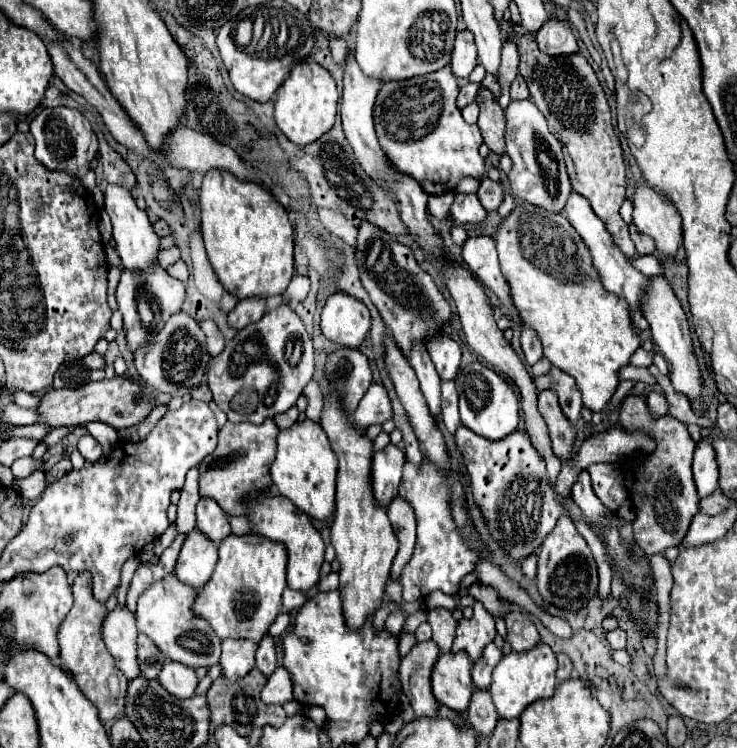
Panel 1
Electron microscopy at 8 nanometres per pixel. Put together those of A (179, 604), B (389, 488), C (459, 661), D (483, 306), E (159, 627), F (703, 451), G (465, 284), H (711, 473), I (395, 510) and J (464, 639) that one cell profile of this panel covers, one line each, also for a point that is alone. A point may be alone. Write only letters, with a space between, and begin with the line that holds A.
A E
B
C
D G
F H
I
J

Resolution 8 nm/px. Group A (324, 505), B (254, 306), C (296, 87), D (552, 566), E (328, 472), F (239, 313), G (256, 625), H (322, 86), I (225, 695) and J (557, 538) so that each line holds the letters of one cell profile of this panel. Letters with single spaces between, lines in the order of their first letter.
A E
B F
C H
D J
G
I

